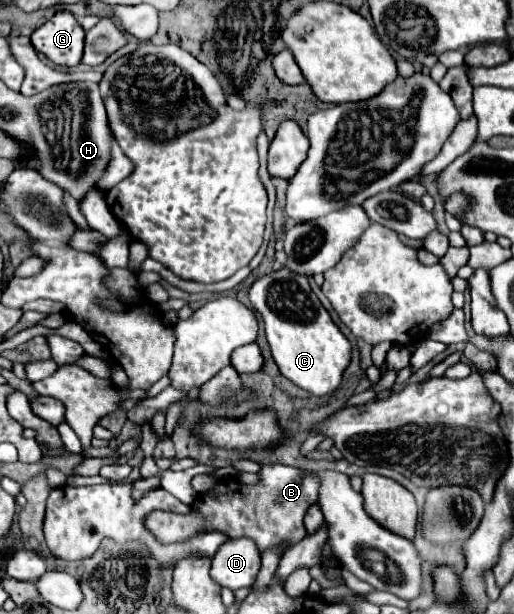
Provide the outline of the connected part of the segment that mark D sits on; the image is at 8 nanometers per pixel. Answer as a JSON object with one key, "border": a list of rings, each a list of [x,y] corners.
{"border":[[[229,539],[213,557],[211,577],[231,591],[251,587],[261,567],[261,555],[251,539]]]}

